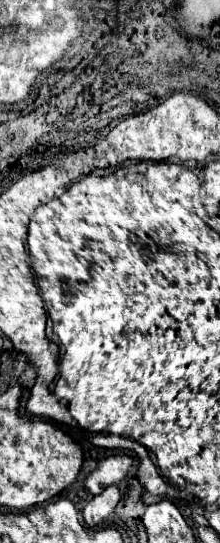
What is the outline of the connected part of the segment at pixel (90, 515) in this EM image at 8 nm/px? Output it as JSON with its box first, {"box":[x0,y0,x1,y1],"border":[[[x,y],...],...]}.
{"box":[84,485,120,527],"border":[[[116,485],[106,487],[100,495],[96,495],[86,507],[84,507],[84,521],[88,527],[96,527],[98,523],[102,523],[118,505],[120,501],[120,489]]]}

